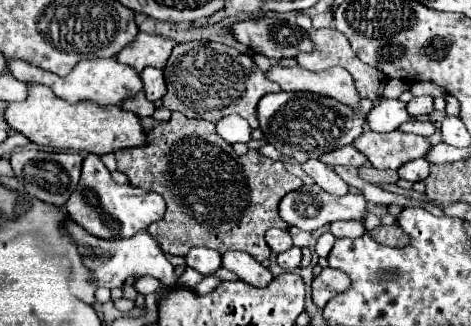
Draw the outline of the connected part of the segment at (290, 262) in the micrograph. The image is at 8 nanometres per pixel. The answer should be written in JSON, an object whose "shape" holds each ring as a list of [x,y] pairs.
{"shape":[[[291,247],[291,249],[287,249],[287,251],[283,251],[283,253],[277,255],[277,263],[283,269],[295,269],[295,267],[299,267],[301,257],[303,257],[301,249],[299,247]]]}

